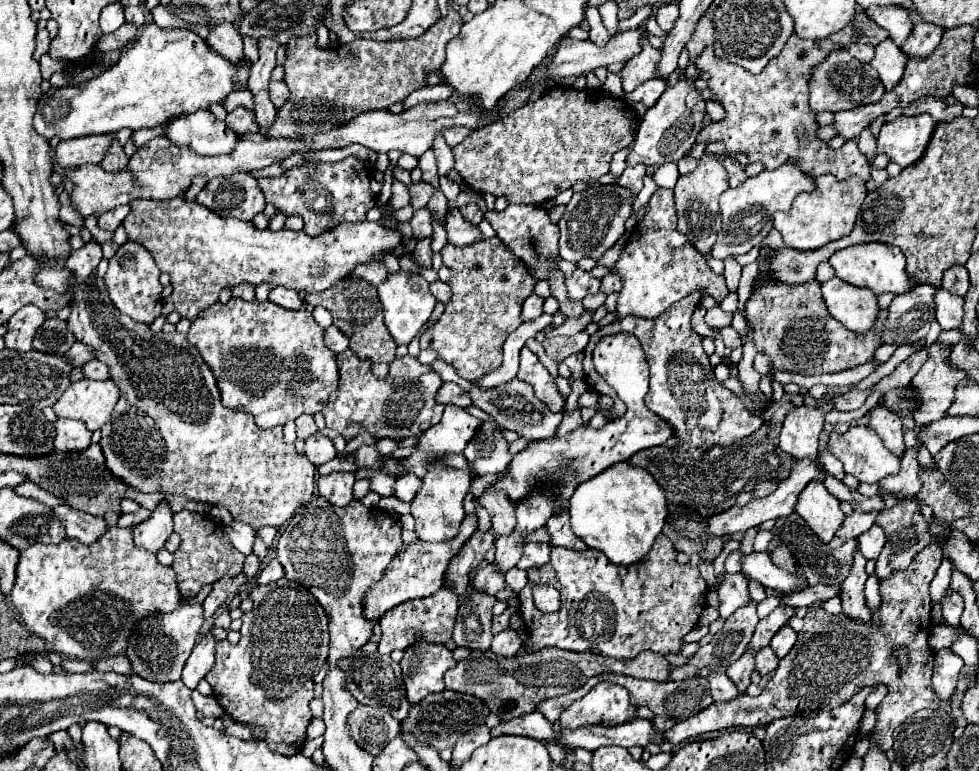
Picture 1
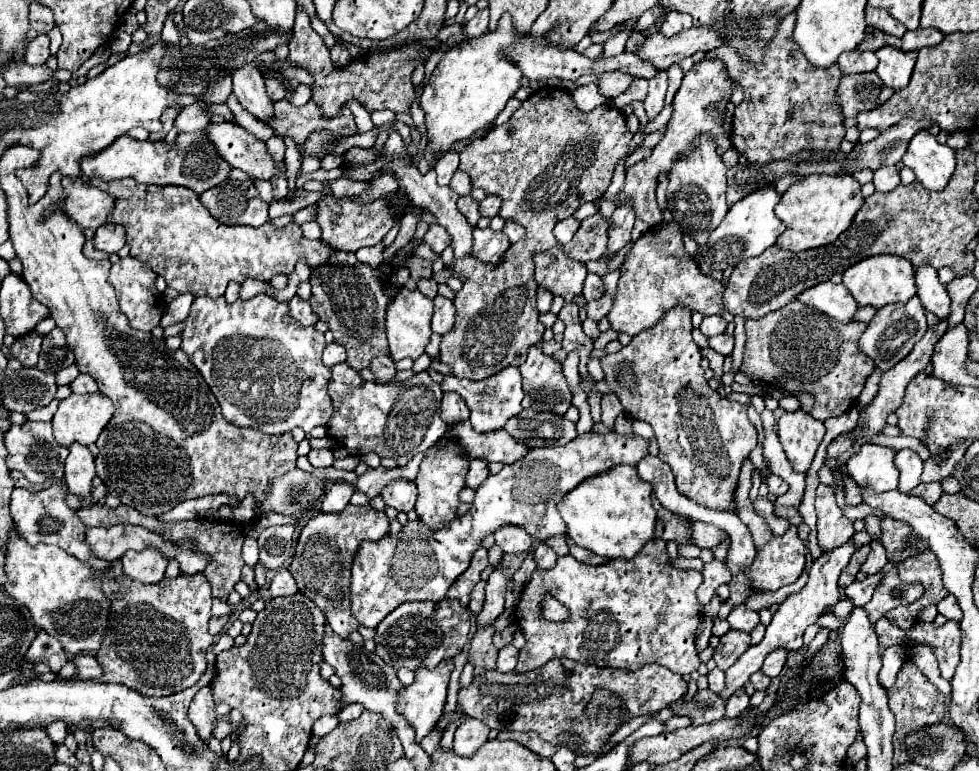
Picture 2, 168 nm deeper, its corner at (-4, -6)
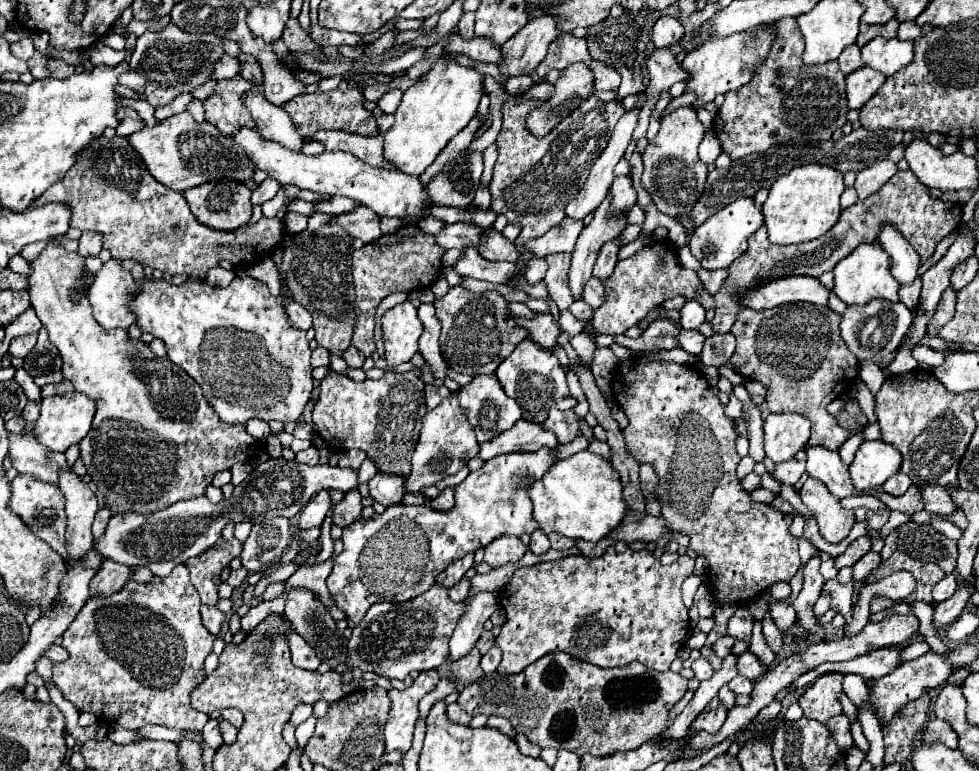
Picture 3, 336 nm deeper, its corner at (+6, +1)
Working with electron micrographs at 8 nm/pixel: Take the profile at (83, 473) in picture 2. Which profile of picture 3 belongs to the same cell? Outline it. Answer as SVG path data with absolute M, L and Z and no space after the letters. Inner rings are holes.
M73 470L61 472L59 488L65 494L65 510L67 510L65 546L67 546L67 556L63 558L63 562L69 568L71 566L69 562L75 562L87 550L93 548L91 524L93 524L93 516L97 512L97 498L95 498L93 490L87 484L83 484L81 478Z

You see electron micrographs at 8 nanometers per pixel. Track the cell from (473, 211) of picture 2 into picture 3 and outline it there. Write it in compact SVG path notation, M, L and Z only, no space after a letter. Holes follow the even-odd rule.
M463 150L469 154L459 154L453 162L445 164L445 168L427 184L429 192L433 194L433 198L437 198L437 202L441 202L443 206L469 206L469 202L473 202L475 192L479 188L481 182L481 172L483 172L483 152L475 152L475 150Z

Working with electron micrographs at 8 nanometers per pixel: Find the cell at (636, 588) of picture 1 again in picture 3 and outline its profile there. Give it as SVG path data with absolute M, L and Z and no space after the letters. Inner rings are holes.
M625 542L613 544L599 558L567 556L557 562L541 562L537 566L517 568L511 582L499 592L505 624L501 626L501 634L495 638L495 646L503 652L497 672L501 676L519 674L535 660L559 650L599 668L641 662L651 670L669 670L689 634L689 612L681 602L681 584L689 574L693 574L693 568L693 558L679 556L675 564L665 566L663 574L661 562L649 550L633 552Z

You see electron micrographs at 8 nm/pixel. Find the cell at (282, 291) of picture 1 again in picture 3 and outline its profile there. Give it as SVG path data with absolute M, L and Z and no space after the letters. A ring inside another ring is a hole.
M285 298L285 302L287 302L285 310L287 310L289 320L293 322L293 326L297 326L299 330L305 330L305 332L307 332L307 330L313 326L311 314L309 314L301 304L297 304L295 300L287 300L287 298Z

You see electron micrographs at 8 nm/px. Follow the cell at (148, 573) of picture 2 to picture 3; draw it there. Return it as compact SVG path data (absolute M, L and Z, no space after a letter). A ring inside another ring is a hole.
M103 560L101 570L97 572L97 576L89 582L89 596L99 596L99 598L107 598L115 592L119 592L127 580L131 578L131 568L129 566L121 566L113 560Z

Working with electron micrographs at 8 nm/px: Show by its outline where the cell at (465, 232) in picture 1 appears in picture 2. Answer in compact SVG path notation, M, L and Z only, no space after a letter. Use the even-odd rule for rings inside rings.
M473 229L473 251L471 255L477 257L483 263L499 263L503 253L507 251L511 243L501 231L491 229Z

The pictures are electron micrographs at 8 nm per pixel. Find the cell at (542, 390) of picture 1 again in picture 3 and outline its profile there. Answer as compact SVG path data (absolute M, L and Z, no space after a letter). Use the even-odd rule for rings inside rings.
M519 342L517 348L509 358L505 358L497 368L497 380L501 382L501 388L509 398L515 398L515 402L523 410L523 418L529 422L545 422L551 408L559 410L573 410L577 400L569 394L567 380L565 380L565 368L561 368L555 354L545 354L545 350L537 350L533 342Z

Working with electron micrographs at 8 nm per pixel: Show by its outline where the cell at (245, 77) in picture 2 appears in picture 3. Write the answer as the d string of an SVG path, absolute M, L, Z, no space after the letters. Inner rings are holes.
M253 90L253 94L245 98L245 106L249 106L249 112L257 124L261 138L277 142L293 152L301 152L305 138L297 134L289 114L283 108L265 102L265 96L259 90Z

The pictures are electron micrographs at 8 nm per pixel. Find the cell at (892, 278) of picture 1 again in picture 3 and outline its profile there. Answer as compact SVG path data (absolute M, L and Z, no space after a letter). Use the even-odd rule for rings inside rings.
M877 242L861 244L861 246L857 246L857 250L853 250L847 258L843 258L835 266L835 270L833 270L833 274L835 274L833 292L845 304L867 304L873 298L899 302L899 294L897 294L899 282L893 278L889 266L891 266L889 256L881 250L881 246L877 246Z

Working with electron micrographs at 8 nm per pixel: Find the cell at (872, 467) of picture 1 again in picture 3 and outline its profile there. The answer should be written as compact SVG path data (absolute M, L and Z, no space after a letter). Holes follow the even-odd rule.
M883 440L863 442L855 454L849 474L857 490L881 486L901 466L901 452Z

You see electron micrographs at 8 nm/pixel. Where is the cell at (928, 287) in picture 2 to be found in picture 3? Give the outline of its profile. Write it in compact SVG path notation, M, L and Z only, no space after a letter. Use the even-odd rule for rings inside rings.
M885 224L879 230L877 242L891 256L891 274L897 278L897 282L911 284L919 274L919 258L901 232L893 224Z

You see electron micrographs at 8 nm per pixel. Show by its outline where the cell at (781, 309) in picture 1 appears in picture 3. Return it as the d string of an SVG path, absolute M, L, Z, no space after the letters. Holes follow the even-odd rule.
M783 304L771 310L763 310L761 314L751 310L741 310L735 318L731 334L737 338L737 348L731 356L731 364L735 372L745 378L757 380L767 388L765 404L771 412L795 412L811 420L811 438L813 446L825 446L829 450L839 450L839 446L851 436L847 430L833 422L833 416L827 414L825 406L835 398L847 394L853 388L853 382L859 372L859 360L849 352L845 342L839 336L839 314L835 314L829 306L815 304Z

